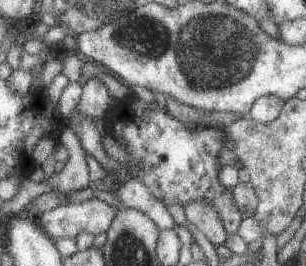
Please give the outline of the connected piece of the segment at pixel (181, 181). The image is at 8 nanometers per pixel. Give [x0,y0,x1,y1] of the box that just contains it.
[105,92,242,234]

